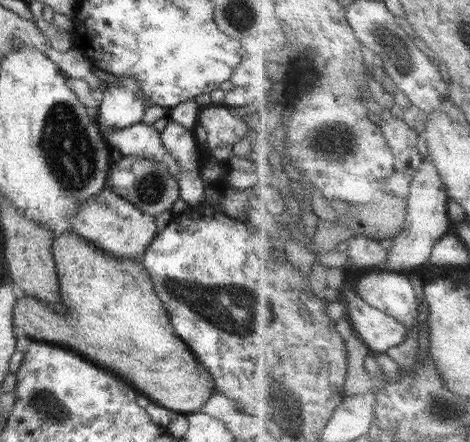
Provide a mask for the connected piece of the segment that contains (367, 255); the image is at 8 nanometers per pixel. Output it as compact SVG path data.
M356 235L349 239L348 258L358 268L382 268L389 261L391 252L382 241L368 235Z

